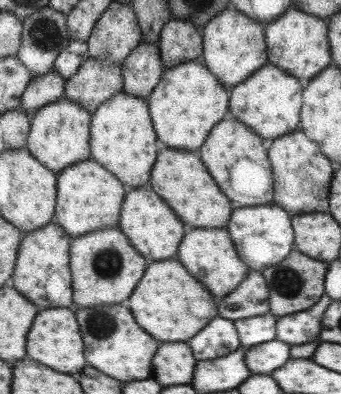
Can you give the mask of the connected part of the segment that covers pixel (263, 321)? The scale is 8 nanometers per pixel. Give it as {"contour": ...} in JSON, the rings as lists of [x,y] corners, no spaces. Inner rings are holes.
{"contour":[[[266,312],[266,315],[250,317],[247,319],[236,319],[233,322],[240,345],[243,348],[252,347],[252,345],[260,345],[266,341],[274,339],[274,315]]]}

